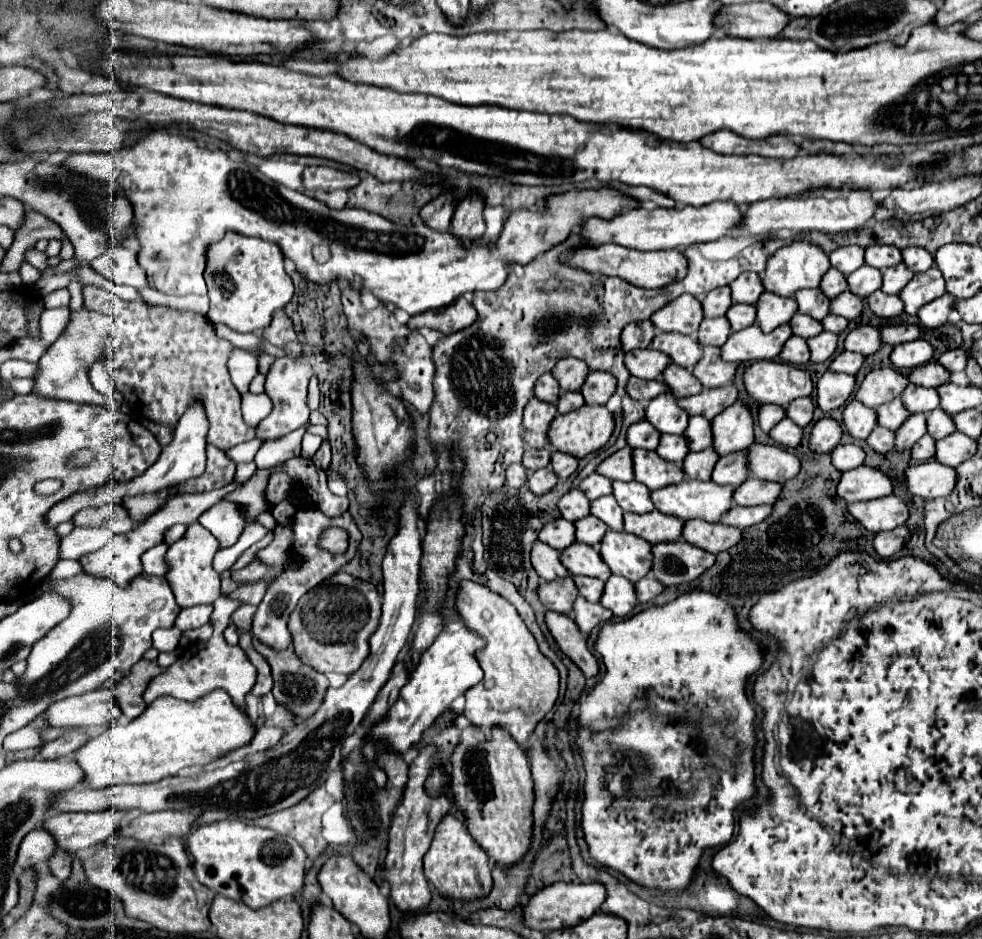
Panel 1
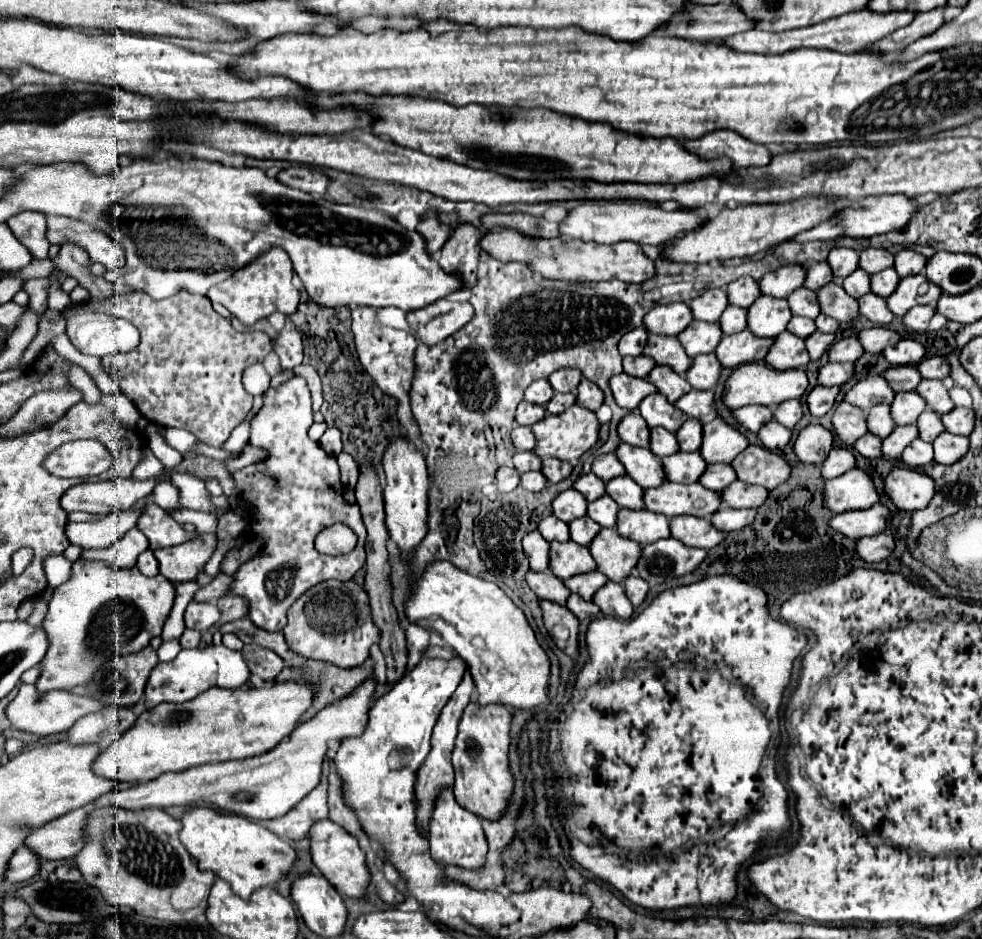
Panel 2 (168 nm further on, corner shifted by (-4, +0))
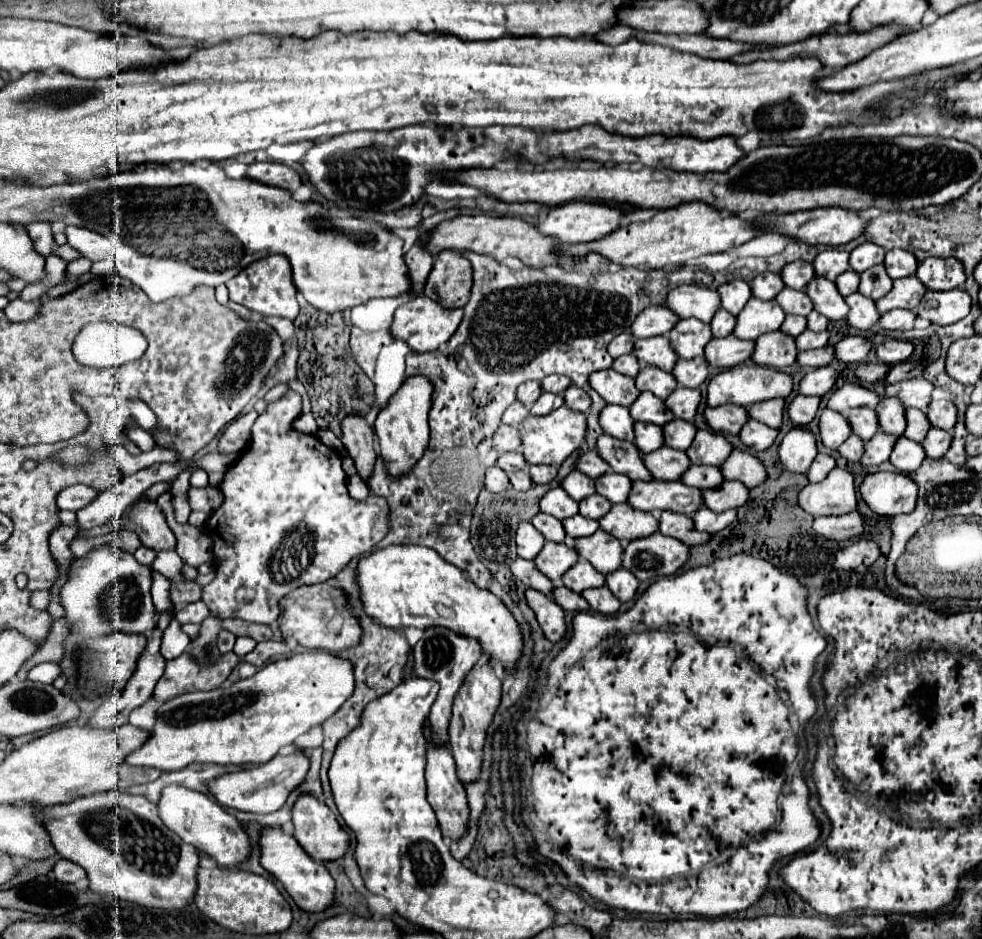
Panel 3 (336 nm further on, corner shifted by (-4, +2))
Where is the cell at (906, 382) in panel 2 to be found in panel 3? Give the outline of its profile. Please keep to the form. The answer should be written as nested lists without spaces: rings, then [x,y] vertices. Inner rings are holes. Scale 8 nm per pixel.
[[[860,364],[854,370],[854,376],[856,376],[856,380],[862,380],[862,382],[876,382],[888,370],[890,370],[890,366],[886,366],[886,364]]]

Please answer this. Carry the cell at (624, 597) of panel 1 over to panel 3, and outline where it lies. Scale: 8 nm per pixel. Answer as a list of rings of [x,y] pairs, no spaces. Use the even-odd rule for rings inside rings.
[[[600,586],[600,588],[590,588],[586,592],[582,592],[582,596],[586,598],[586,602],[590,604],[590,608],[598,614],[606,614],[606,616],[612,616],[618,612],[620,608],[620,600],[606,588],[606,586]]]

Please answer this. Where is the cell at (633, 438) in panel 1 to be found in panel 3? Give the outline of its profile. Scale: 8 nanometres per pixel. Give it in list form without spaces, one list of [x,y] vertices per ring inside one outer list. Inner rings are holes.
[[[606,404],[600,412],[598,422],[606,434],[618,440],[634,440],[634,420],[628,408]]]

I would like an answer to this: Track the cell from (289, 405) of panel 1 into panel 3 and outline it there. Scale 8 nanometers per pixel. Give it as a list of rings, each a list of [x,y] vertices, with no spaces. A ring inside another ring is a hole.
[[[288,390],[288,394],[284,394],[280,400],[268,404],[268,408],[264,410],[264,414],[260,414],[258,420],[256,420],[256,424],[252,426],[252,442],[250,442],[250,446],[240,454],[240,458],[224,474],[224,480],[220,484],[220,492],[224,496],[224,502],[206,520],[206,532],[212,538],[212,554],[214,554],[214,560],[216,560],[214,562],[214,574],[216,576],[214,576],[214,580],[208,586],[202,588],[202,602],[210,608],[212,616],[240,618],[240,620],[258,622],[258,624],[276,624],[278,614],[280,614],[280,608],[278,608],[280,598],[284,598],[288,592],[292,592],[294,588],[298,588],[302,584],[318,584],[318,582],[326,582],[326,580],[334,578],[354,556],[368,554],[390,530],[390,522],[388,522],[390,508],[388,508],[386,498],[370,494],[366,500],[354,500],[348,494],[346,472],[342,470],[338,452],[332,450],[332,448],[328,448],[328,446],[324,446],[318,440],[318,436],[306,436],[306,434],[300,434],[300,432],[292,430],[292,422],[294,422],[294,418],[300,416],[300,408],[302,408],[302,400],[300,400],[300,394],[294,392],[294,390]]]

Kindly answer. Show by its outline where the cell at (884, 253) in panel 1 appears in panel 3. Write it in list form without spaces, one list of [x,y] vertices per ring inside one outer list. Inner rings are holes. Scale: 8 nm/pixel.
[[[860,244],[858,248],[854,248],[850,252],[850,268],[856,274],[862,274],[864,270],[868,270],[870,266],[882,264],[884,262],[884,254],[886,250],[882,250],[880,246],[874,244]]]

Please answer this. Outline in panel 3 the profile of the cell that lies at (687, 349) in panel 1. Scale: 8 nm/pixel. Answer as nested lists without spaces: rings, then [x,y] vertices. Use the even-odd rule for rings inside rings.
[[[666,336],[636,340],[632,354],[638,358],[638,362],[648,364],[648,366],[656,366],[666,372],[670,372],[678,360],[678,356],[674,354],[670,340]]]

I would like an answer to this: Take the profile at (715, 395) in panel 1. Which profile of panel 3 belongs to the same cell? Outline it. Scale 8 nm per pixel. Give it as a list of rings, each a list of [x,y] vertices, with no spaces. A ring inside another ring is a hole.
[[[678,386],[666,400],[664,404],[668,406],[668,410],[672,410],[672,414],[694,414],[696,416],[696,408],[700,404],[700,390],[692,390],[692,388],[682,388]]]

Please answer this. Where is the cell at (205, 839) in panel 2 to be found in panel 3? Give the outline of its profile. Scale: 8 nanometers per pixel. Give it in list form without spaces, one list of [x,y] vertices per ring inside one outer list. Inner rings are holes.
[[[170,784],[160,794],[158,814],[174,834],[178,834],[186,844],[192,844],[198,852],[212,856],[220,868],[234,868],[250,856],[252,848],[248,834],[242,830],[240,822],[202,792],[184,788],[180,784]]]

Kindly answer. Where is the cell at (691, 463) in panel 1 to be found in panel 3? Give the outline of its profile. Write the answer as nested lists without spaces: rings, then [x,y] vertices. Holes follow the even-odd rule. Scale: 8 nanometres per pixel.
[[[662,446],[650,454],[642,454],[642,462],[652,478],[663,481],[677,481],[690,466],[690,460],[682,450],[674,450],[668,446]]]

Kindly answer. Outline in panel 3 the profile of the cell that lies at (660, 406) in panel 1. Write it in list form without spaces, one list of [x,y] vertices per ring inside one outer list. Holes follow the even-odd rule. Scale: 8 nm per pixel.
[[[642,392],[636,402],[630,406],[630,414],[634,420],[640,422],[652,422],[652,424],[666,424],[674,418],[674,414],[664,406],[662,400],[658,400],[654,394],[650,392]]]

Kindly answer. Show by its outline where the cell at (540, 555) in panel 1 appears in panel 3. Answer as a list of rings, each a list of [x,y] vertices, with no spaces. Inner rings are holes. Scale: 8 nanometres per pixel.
[[[520,522],[516,532],[516,546],[518,546],[518,556],[534,560],[538,556],[538,550],[542,550],[544,546],[544,538],[530,522]]]

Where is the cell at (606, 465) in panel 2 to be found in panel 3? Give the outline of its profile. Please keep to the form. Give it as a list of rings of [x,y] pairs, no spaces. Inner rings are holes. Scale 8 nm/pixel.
[[[594,450],[588,454],[582,454],[576,462],[576,468],[590,478],[598,478],[610,470],[610,466],[606,466],[606,462],[602,462],[602,458],[598,458],[598,452],[594,452]]]

